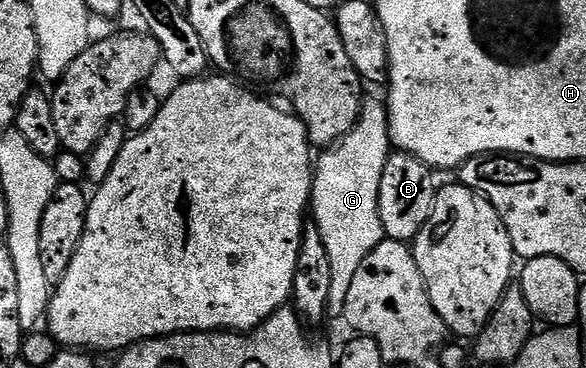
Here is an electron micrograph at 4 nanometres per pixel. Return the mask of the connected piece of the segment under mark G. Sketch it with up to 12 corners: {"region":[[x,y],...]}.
{"region":[[367,99],[314,164],[313,215],[358,240],[384,239],[378,199],[391,151],[386,105]]}

